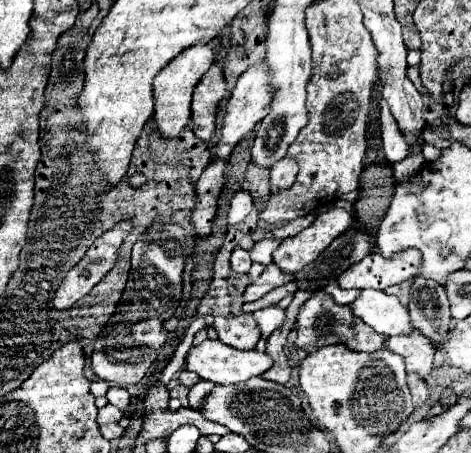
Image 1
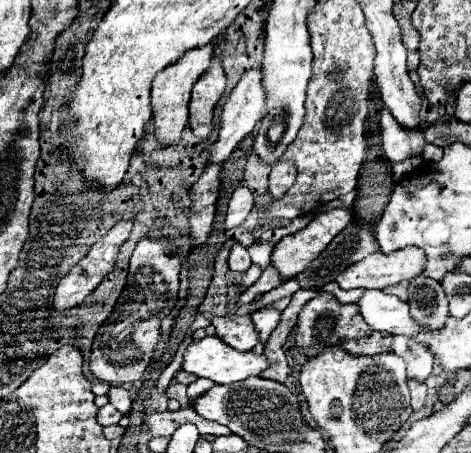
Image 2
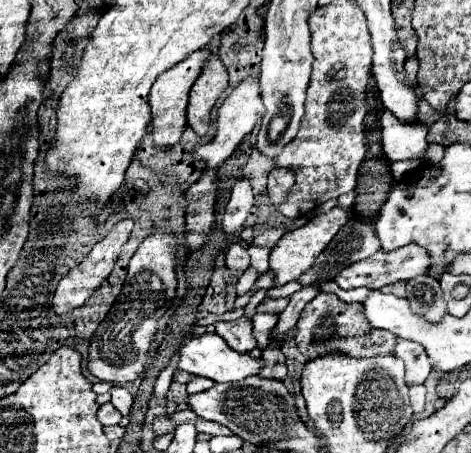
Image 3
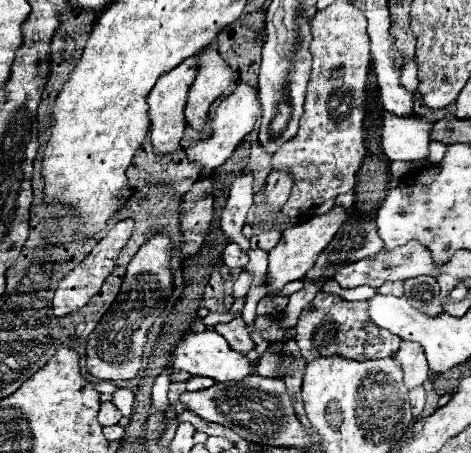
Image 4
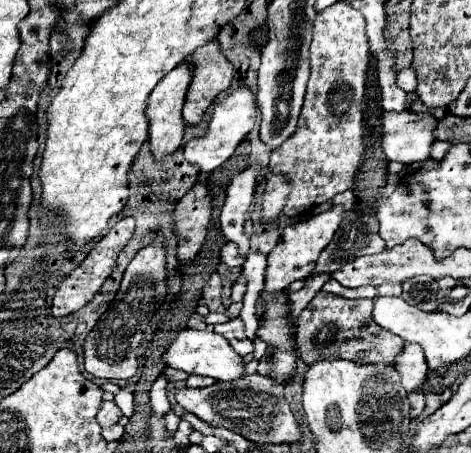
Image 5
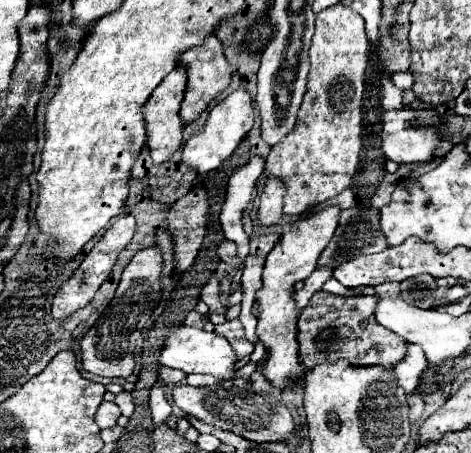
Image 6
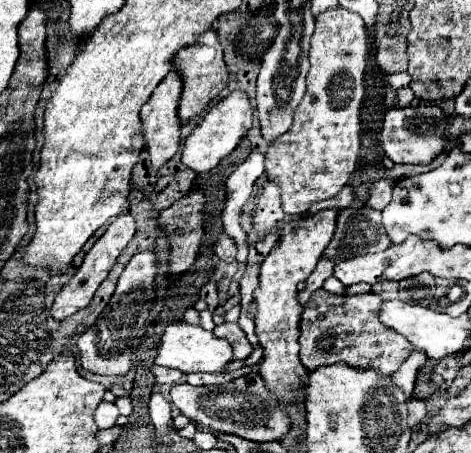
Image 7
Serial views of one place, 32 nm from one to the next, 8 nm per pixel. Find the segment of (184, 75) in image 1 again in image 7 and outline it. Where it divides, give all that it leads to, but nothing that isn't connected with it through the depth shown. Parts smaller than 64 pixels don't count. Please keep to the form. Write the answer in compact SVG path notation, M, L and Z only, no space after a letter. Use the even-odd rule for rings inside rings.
M170 72L152 92L150 100L142 106L142 124L144 124L144 138L146 138L146 150L152 158L152 166L160 168L164 162L168 162L180 146L180 128L182 120L178 118L178 104L180 104L180 94L182 94L182 74L180 72Z

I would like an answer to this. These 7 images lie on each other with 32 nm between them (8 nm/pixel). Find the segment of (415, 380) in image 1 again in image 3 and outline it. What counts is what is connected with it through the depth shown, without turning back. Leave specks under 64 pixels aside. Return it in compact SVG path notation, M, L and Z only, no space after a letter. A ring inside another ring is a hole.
M410 386L410 404L414 412L422 412L424 410L424 396L426 396L426 388L420 386Z

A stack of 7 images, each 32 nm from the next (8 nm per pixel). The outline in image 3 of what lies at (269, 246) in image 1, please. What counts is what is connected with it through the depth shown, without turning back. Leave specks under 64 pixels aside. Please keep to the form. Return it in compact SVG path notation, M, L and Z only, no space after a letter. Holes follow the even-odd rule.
M250 246L248 248L250 256L252 256L252 268L256 268L260 274L268 270L268 256L270 256L270 248L266 246Z

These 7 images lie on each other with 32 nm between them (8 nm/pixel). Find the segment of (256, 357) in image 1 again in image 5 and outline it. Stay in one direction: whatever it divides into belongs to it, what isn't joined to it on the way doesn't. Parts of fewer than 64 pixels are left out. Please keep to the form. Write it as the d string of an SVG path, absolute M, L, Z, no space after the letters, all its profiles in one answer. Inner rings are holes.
M180 330L176 334L176 338L172 340L168 352L164 354L164 362L170 368L176 370L184 370L188 374L200 374L200 376L210 376L218 382L226 382L226 380L238 380L244 376L246 364L244 358L240 354L236 354L232 350L232 346L228 344L228 340L216 332L208 332L208 330Z

